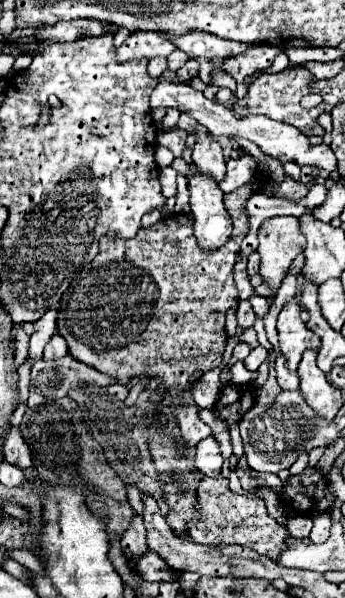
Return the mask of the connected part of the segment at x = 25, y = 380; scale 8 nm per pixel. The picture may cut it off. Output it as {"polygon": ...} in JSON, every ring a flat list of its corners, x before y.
{"polygon":[[27,358,17,370,17,374,19,374,19,404,27,402,27,398,29,398,29,370,31,370,31,366,33,366,33,362,31,362,31,358]]}

